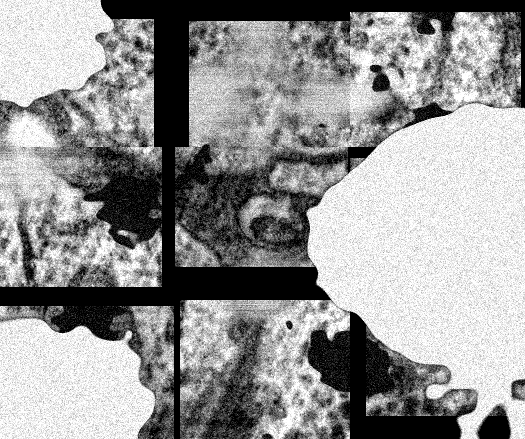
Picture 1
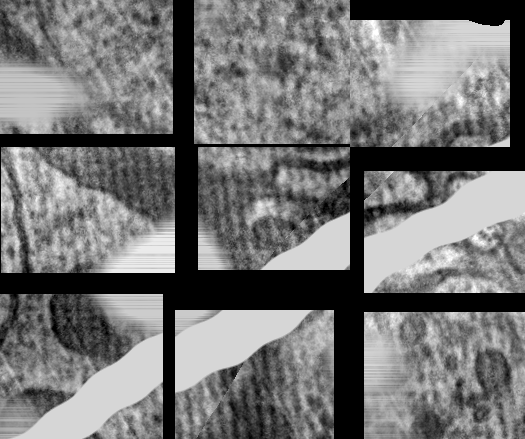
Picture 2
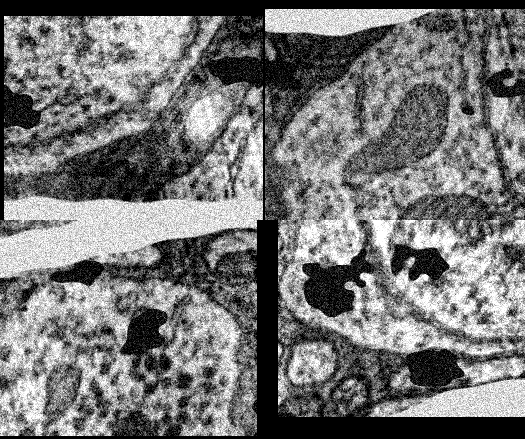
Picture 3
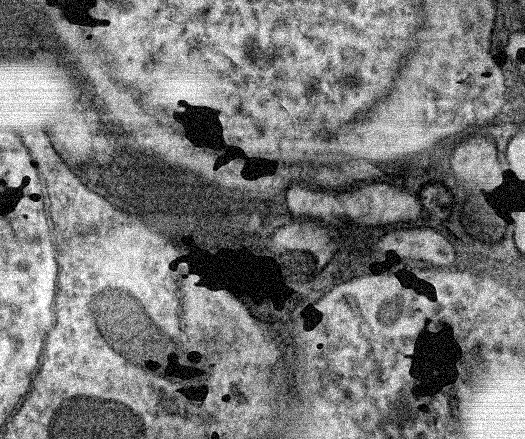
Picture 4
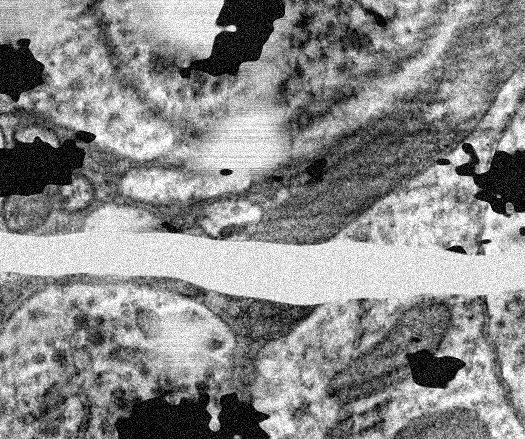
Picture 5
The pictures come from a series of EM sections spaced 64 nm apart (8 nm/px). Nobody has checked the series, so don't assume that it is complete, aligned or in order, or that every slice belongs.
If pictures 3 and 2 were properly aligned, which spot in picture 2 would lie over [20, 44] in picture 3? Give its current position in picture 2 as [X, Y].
[241, 34]

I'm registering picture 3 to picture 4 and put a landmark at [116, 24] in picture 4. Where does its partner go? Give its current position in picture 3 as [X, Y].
[162, 21]

